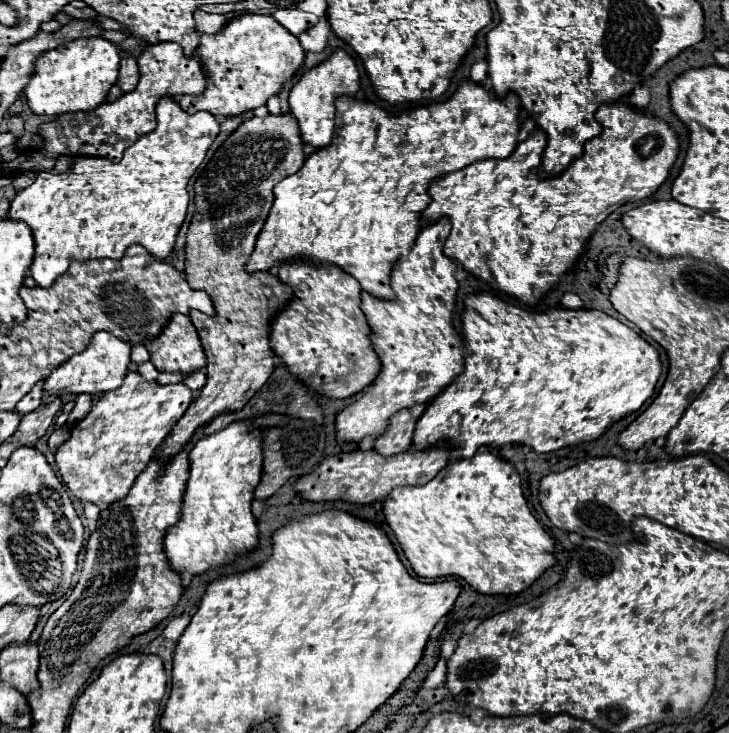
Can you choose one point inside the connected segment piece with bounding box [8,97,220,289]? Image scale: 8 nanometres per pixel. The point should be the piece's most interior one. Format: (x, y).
(88, 207)

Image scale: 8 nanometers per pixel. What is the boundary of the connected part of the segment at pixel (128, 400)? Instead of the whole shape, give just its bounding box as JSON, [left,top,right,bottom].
[56,373,194,505]

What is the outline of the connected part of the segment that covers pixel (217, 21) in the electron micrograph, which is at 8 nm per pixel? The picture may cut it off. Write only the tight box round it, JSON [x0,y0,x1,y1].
[194,11,228,33]

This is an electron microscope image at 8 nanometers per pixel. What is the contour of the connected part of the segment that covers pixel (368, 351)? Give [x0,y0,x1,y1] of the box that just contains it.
[270,261,380,399]

